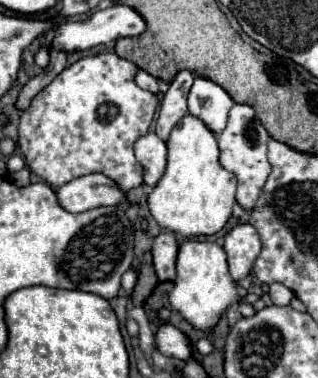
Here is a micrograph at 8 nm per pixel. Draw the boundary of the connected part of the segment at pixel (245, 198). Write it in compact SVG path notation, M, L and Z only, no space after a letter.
M239 103L233 105L229 111L229 123L223 129L223 133L217 137L219 151L221 151L219 163L237 177L237 181L239 181L237 203L245 211L251 211L255 207L255 203L261 195L261 189L267 181L267 175L271 171L271 165L267 161L267 141L269 141L269 133L265 131L261 121L257 119L253 107L239 105Z

